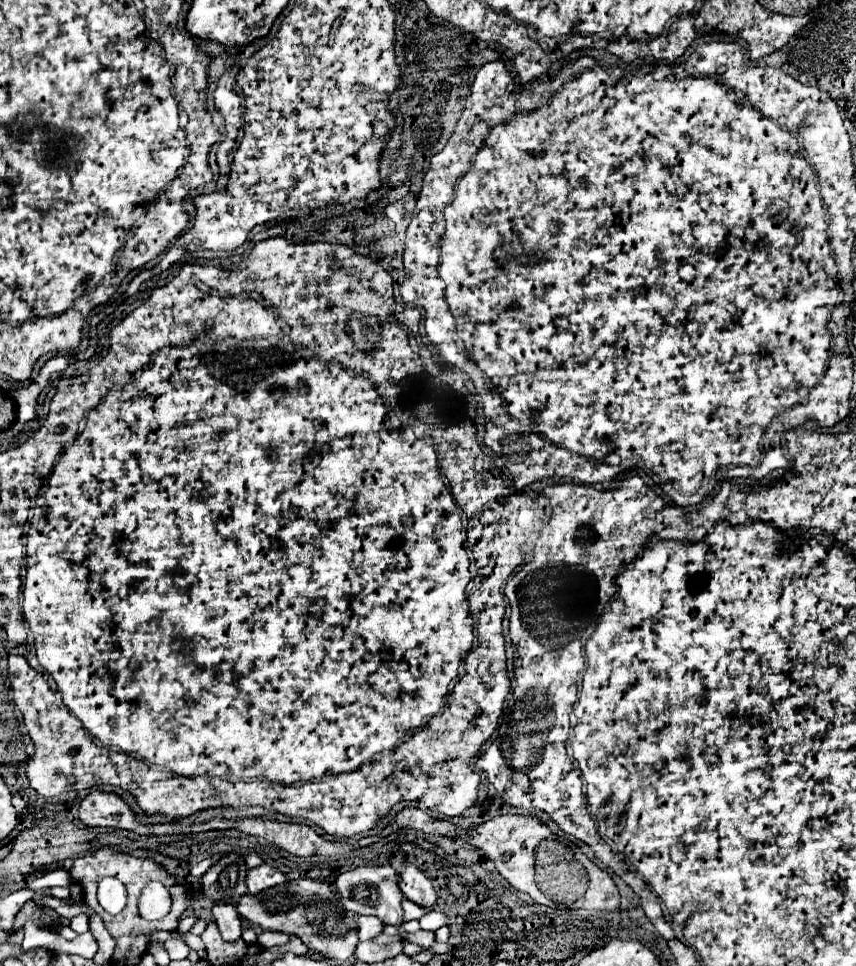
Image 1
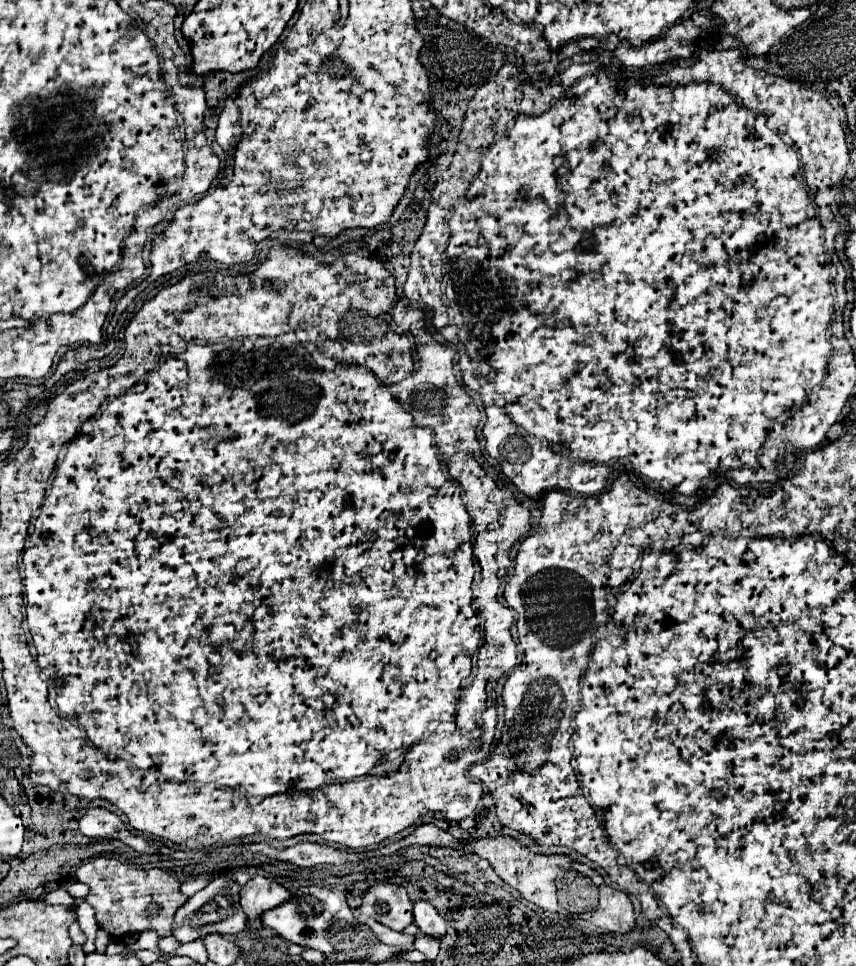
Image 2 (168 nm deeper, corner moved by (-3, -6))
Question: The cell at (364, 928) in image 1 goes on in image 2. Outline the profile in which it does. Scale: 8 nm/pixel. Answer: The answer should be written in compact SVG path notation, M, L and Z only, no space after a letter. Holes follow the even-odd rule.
M368 919L368 927L374 931L374 935L376 935L380 941L384 941L384 943L388 943L388 945L396 945L396 947L410 947L410 945L414 943L414 937L408 937L406 933L392 931L392 929L380 925L380 923L374 921L374 919Z

